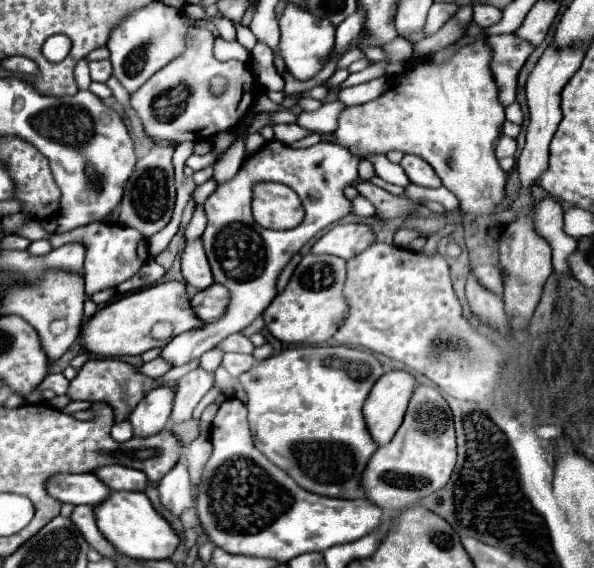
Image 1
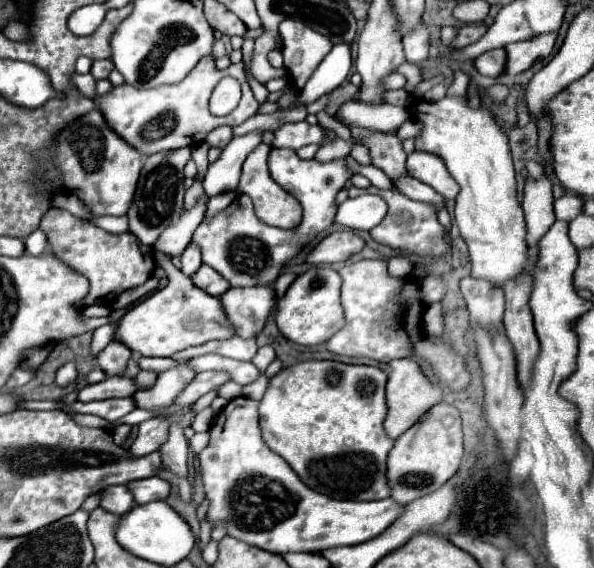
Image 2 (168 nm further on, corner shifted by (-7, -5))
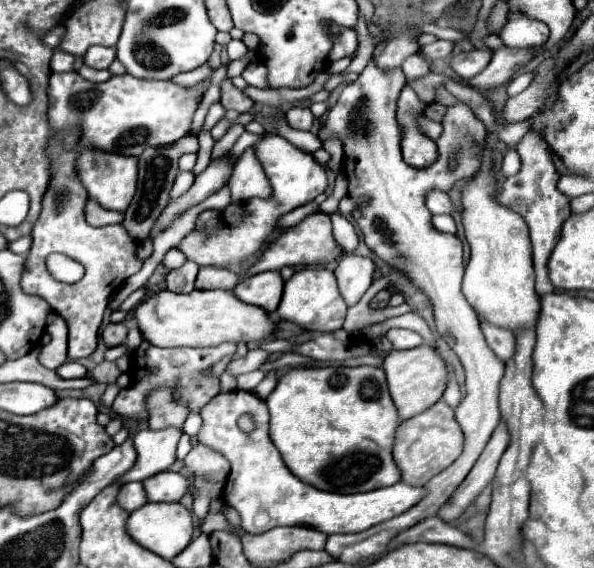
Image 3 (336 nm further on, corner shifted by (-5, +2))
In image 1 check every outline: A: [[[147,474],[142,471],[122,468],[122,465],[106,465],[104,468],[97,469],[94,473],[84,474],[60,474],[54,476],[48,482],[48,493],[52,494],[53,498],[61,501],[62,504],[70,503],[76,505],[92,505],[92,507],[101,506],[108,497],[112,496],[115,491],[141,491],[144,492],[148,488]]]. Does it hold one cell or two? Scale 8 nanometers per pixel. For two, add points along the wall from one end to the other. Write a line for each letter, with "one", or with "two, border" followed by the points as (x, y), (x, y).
A: two, border (93, 474), (96, 474), (112, 491)

